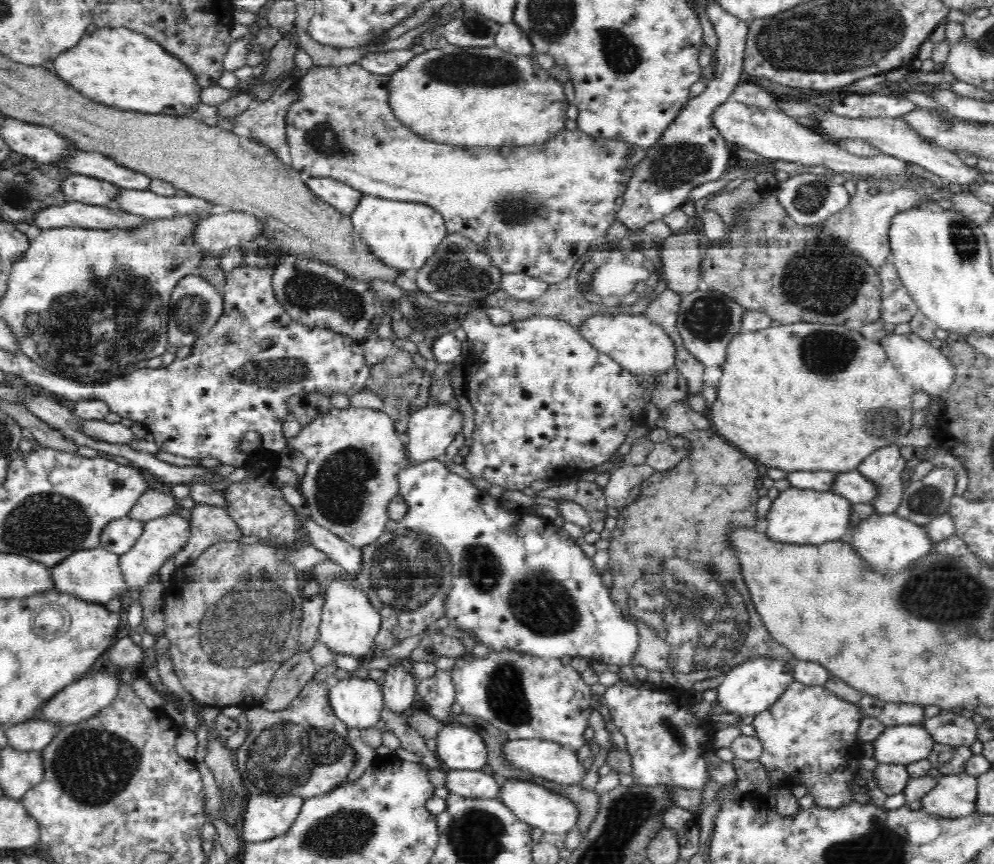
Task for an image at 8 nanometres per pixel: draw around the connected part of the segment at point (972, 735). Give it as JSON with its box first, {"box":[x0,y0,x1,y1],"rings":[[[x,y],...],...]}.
{"box":[922,710,978,747],"rings":[[[942,710],[938,716],[924,719],[922,726],[933,735],[937,744],[970,747],[977,740],[978,726],[972,718],[962,717],[959,710]]]}

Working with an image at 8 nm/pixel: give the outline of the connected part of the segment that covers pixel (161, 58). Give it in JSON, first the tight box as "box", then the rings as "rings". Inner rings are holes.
{"box":[53,27,202,117],"rings":[[[120,27],[96,29],[85,34],[74,50],[64,52],[53,61],[54,73],[70,83],[84,96],[122,110],[136,113],[183,117],[202,104],[196,73],[177,55],[145,34]]]}

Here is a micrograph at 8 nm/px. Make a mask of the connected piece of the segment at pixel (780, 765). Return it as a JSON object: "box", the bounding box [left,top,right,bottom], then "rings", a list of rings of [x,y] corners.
{"box":[753,681,862,808],"rings":[[[795,681],[778,700],[774,701],[774,704],[768,710],[755,716],[753,727],[756,729],[757,737],[763,745],[763,753],[759,756],[759,762],[764,764],[765,772],[782,770],[782,772],[786,772],[788,780],[808,786],[810,794],[814,796],[814,800],[816,800],[819,807],[844,808],[844,806],[852,804],[850,782],[858,774],[856,758],[860,758],[860,754],[858,756],[848,756],[848,760],[842,758],[846,762],[844,770],[834,770],[836,766],[842,764],[842,760],[832,760],[832,758],[828,758],[828,754],[842,754],[844,756],[844,752],[848,752],[856,746],[856,732],[858,732],[858,724],[862,719],[861,708],[858,707],[858,704],[840,699],[823,685],[805,686],[805,684]]]}

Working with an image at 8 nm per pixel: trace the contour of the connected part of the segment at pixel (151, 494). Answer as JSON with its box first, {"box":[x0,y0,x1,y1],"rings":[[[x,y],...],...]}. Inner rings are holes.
{"box":[127,490,179,523],"rings":[[[148,490],[142,494],[137,504],[130,509],[127,517],[140,519],[142,523],[145,523],[177,512],[179,509],[178,503],[178,499],[173,494],[158,492],[158,490]]]}

